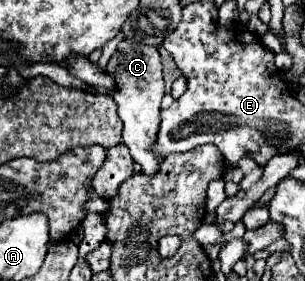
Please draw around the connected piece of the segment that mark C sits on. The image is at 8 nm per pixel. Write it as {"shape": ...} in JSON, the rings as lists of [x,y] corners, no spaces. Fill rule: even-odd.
{"shape":[[[122,40],[112,54],[106,72],[118,82],[118,94],[112,94],[118,104],[118,118],[124,124],[122,140],[128,146],[134,162],[140,166],[144,174],[156,174],[162,160],[154,158],[150,148],[156,142],[158,126],[160,126],[160,102],[164,96],[164,80],[162,80],[162,58],[156,46],[146,46],[140,42]]]}

